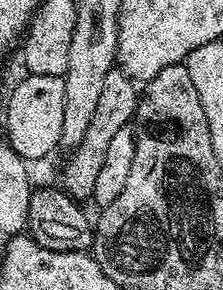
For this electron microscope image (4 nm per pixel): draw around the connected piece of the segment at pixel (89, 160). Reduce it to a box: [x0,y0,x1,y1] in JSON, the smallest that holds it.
[60,70,138,202]

